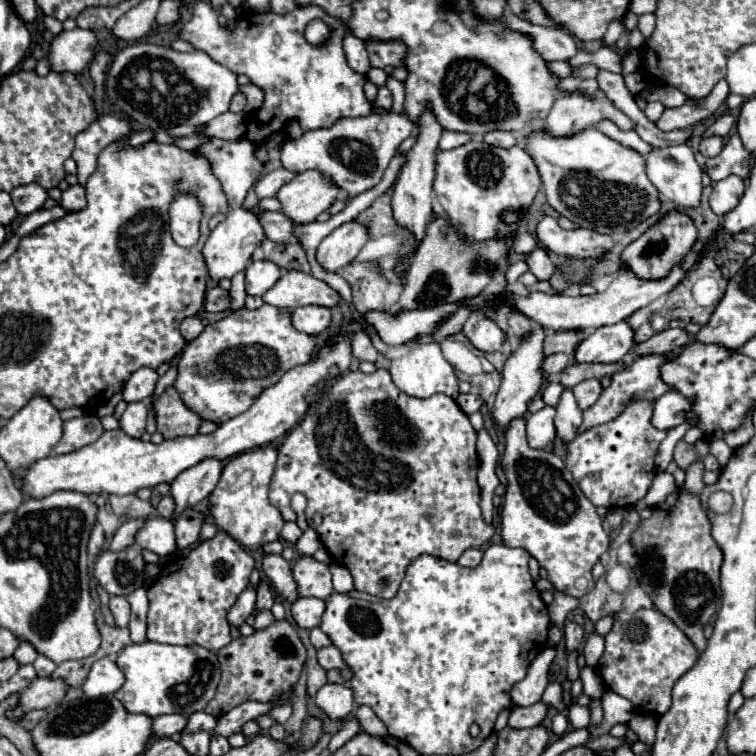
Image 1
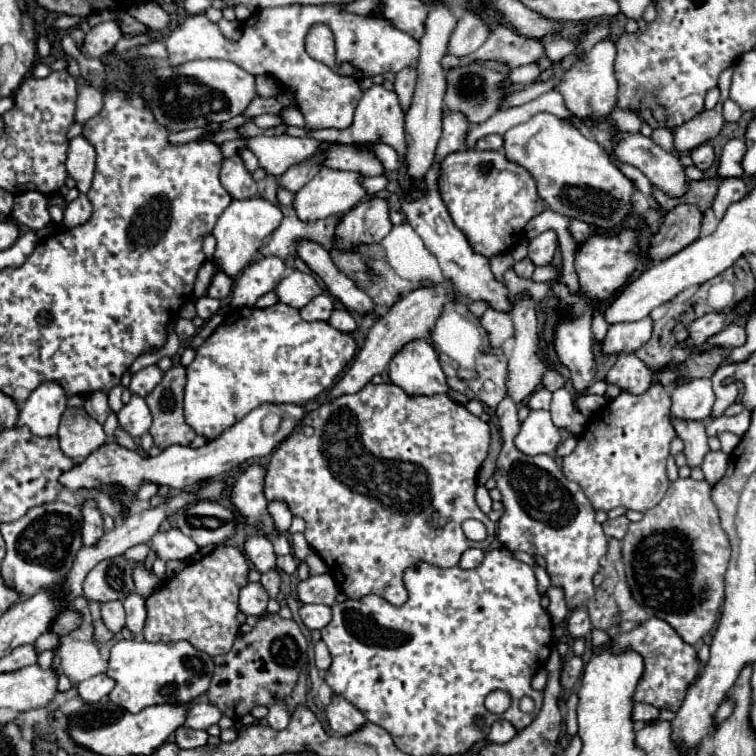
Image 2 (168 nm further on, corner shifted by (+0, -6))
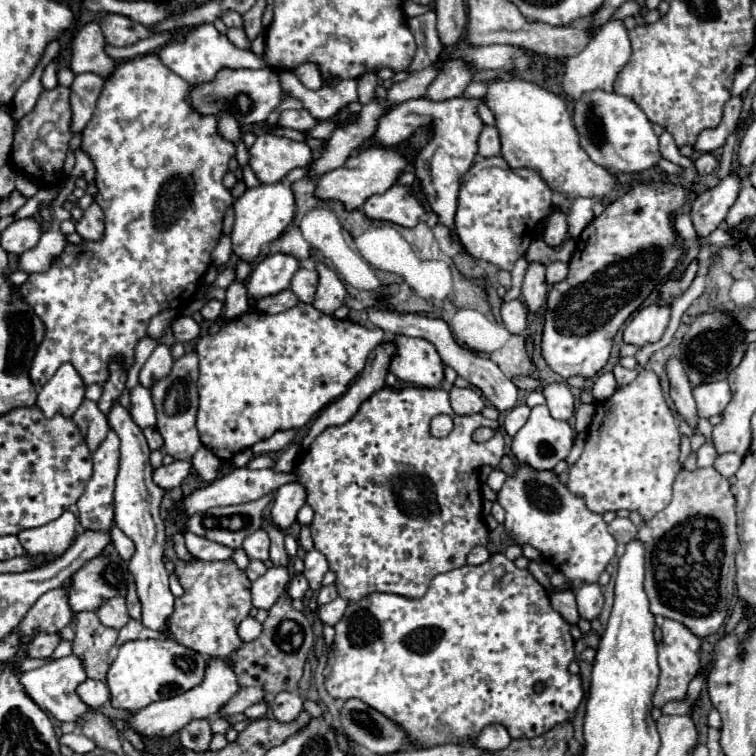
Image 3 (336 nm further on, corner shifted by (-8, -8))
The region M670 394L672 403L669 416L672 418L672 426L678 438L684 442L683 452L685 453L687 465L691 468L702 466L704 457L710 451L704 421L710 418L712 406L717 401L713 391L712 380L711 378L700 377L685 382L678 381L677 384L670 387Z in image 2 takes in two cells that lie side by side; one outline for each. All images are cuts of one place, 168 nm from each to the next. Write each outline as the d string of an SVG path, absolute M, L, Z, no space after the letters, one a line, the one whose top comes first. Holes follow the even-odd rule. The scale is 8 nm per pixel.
M700 377L670 387L672 419L705 421L710 418L712 406L717 401L711 378Z
M672 419L671 422L678 438L684 442L687 465L691 468L702 466L710 451L704 421Z

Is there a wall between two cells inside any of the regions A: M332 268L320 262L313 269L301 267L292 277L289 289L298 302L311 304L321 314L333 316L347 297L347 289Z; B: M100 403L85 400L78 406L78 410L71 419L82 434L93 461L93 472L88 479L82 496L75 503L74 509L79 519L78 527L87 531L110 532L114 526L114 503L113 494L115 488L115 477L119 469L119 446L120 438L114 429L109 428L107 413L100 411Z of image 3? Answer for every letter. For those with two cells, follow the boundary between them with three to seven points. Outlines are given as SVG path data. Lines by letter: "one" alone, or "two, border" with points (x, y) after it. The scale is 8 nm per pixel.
A: two, border (313, 269), (317, 273), (318, 281), (313, 301), (310, 303)
B: two, border (109, 428), (103, 441), (90, 453)

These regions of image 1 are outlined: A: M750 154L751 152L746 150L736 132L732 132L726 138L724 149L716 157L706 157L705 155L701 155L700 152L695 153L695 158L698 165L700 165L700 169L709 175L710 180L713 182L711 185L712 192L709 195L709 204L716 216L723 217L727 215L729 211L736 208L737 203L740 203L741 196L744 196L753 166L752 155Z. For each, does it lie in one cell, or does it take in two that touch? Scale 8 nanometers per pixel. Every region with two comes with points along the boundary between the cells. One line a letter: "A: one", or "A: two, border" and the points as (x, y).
A: two, border (747, 181), (736, 174), (730, 174), (713, 183)

